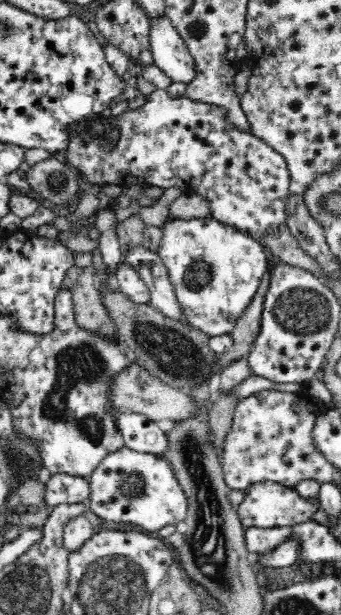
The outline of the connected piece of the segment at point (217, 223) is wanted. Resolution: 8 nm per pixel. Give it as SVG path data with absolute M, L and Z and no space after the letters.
M212 215L194 219L172 217L164 222L163 231L158 253L167 268L181 316L212 337L232 334L241 313L251 302L262 276L271 268L271 257L267 248L251 232L229 226Z

